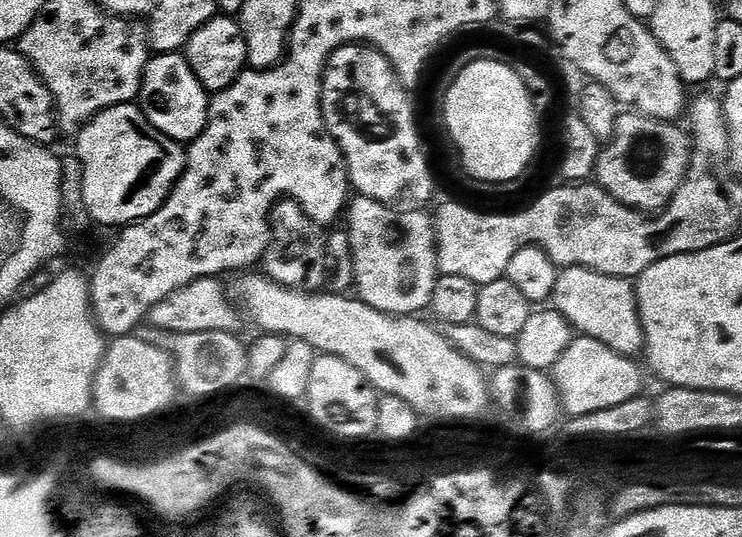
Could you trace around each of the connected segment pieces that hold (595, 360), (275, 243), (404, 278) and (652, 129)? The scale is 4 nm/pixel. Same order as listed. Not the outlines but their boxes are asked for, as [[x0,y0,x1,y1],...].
[[554,335,645,417],[262,198,326,290],[346,194,436,316],[594,110,692,214]]

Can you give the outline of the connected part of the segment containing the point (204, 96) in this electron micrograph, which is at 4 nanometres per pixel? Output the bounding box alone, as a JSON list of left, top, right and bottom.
[138,52,210,145]

